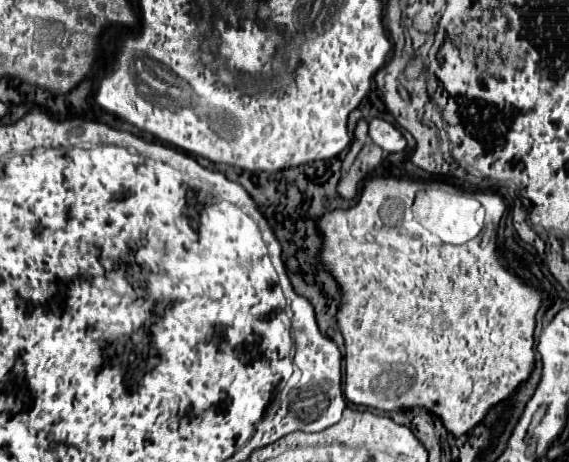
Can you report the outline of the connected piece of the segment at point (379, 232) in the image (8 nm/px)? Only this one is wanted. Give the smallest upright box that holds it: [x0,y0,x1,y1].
[317,177,541,437]

